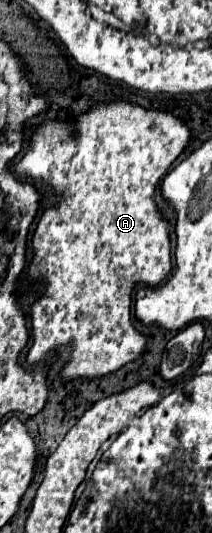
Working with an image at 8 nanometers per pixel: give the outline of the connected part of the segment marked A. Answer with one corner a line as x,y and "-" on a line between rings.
114,101
114,103
98,103
92,107
92,111
86,111
84,115
80,115
74,123
64,123
64,121
46,121
42,127
36,129
30,149
26,151
26,155
16,163
16,173
18,175
26,175
32,177
36,183
48,183
54,193
60,197
60,203
56,207
50,207
42,213
40,223
36,227
34,233
34,251
36,251
36,259
44,259
46,261
46,291
36,293
36,301
32,305
32,349
28,353
28,363
38,363
42,361
44,355
52,353
52,349
58,349
62,345
72,345
72,361
64,365
62,369
62,377
64,379
74,379
74,377
100,377
106,375
110,371
120,369
122,365
126,365
128,361
134,361
146,347
146,337
142,333
138,333
134,329
132,323
132,309
130,309
130,299
132,299
132,291
136,285
144,283
144,285
158,285
162,283
168,273
172,271
172,257
170,257
170,239
168,239
168,223
160,217
156,203
154,203
154,193
156,193
156,185
164,179
164,175
168,173
170,165
176,161
176,157
182,153
182,149
188,145
190,141
190,129
186,127
184,121
180,121
178,117
166,113
166,111
148,111
142,109
138,105
126,103
126,101

